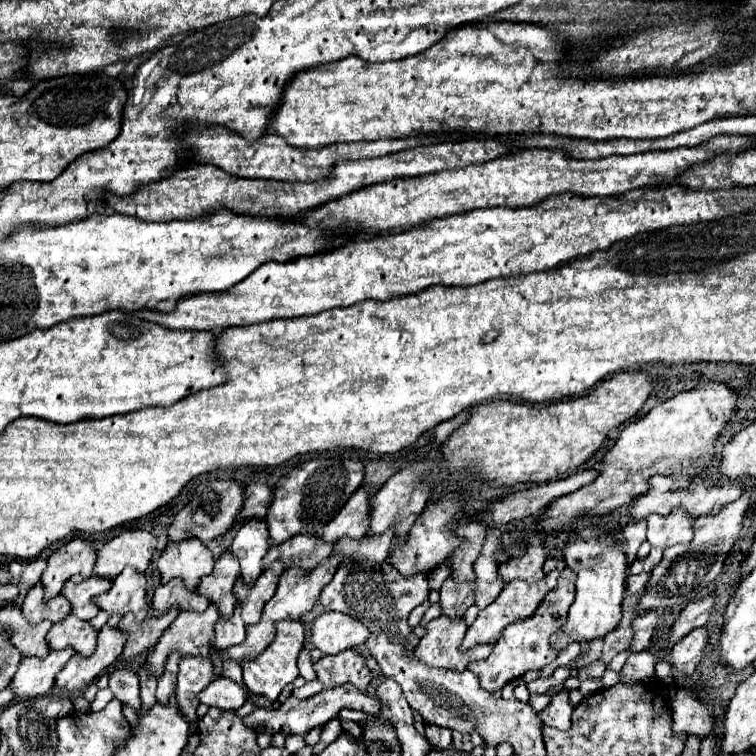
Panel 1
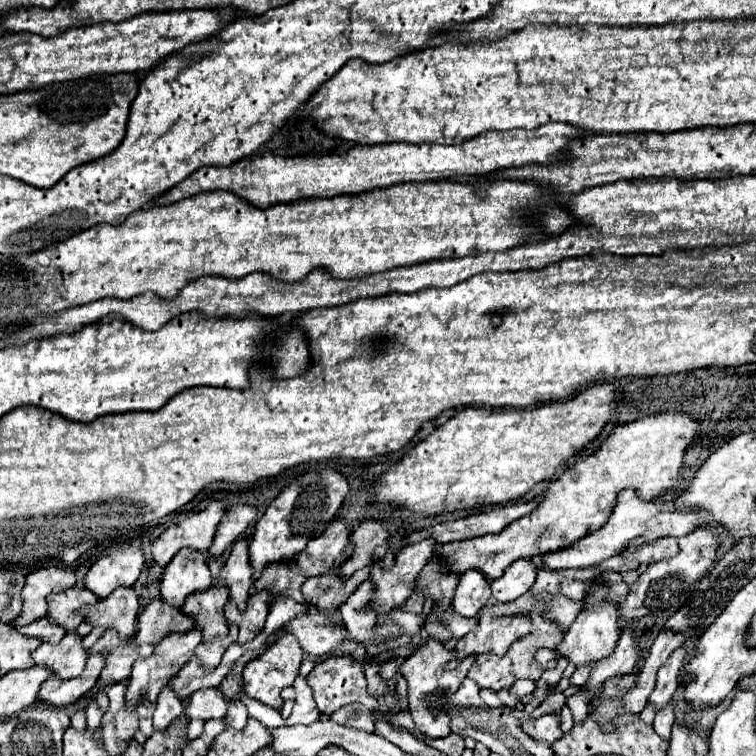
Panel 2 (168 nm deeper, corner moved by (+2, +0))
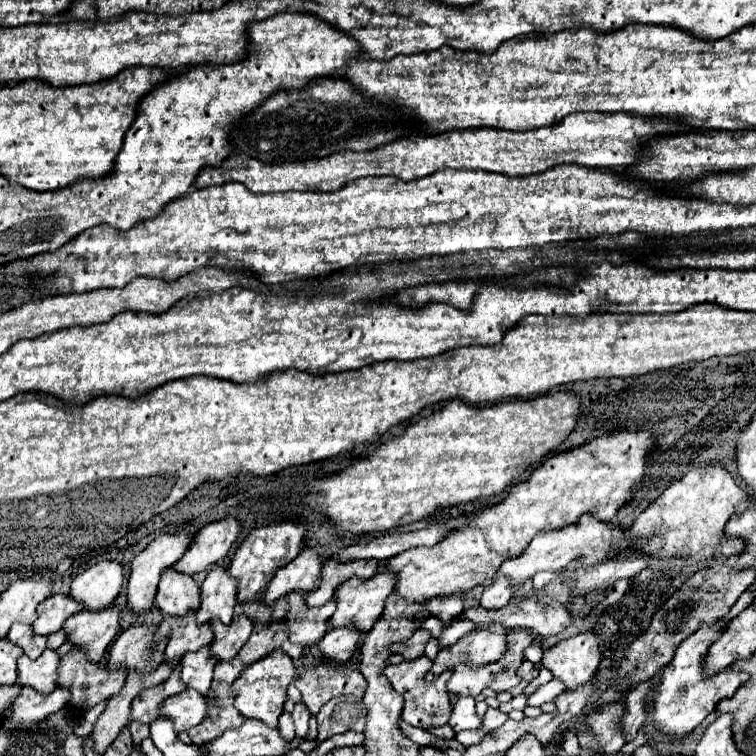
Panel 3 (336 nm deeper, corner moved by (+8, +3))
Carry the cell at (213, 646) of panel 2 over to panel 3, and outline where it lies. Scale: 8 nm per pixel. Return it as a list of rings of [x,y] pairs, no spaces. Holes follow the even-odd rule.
[[[204,646],[198,652],[188,652],[180,662],[182,666],[180,680],[186,684],[186,688],[194,688],[202,696],[206,696],[212,682],[214,664],[216,658],[210,656],[210,646]]]

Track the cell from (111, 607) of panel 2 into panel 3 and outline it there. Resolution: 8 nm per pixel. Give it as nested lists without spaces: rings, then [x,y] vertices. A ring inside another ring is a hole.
[[[108,606],[102,612],[82,610],[64,622],[68,642],[88,656],[92,662],[104,660],[104,654],[118,634],[120,610]]]

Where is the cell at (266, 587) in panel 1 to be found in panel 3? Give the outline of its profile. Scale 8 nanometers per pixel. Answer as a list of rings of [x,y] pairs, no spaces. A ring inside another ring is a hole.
[[[242,614],[230,626],[212,620],[210,628],[214,632],[214,640],[210,644],[210,652],[220,662],[226,662],[238,654],[238,650],[246,644],[252,634],[252,622]]]

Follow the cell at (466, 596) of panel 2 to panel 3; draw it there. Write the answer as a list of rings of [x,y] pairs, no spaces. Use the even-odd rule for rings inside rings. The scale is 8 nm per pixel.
[[[446,596],[446,598],[434,598],[426,602],[426,608],[430,616],[442,620],[442,622],[452,622],[456,620],[462,610],[464,610],[464,598],[462,596]]]

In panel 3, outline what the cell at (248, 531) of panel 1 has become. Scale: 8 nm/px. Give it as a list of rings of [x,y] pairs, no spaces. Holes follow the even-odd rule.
[[[224,568],[212,570],[200,586],[202,604],[196,612],[196,622],[206,624],[218,618],[222,624],[232,622],[232,612],[236,606],[236,582]]]

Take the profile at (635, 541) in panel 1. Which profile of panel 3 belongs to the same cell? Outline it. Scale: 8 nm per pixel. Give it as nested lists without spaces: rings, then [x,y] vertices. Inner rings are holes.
[[[538,572],[534,578],[532,578],[532,584],[536,590],[540,590],[542,586],[546,586],[548,582],[552,582],[554,578],[562,578],[564,572]]]

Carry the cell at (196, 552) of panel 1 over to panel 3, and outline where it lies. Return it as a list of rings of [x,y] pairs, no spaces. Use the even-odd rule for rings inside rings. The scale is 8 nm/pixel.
[[[168,568],[158,584],[156,606],[162,614],[168,616],[184,616],[190,610],[200,608],[200,586],[192,576],[180,574]]]

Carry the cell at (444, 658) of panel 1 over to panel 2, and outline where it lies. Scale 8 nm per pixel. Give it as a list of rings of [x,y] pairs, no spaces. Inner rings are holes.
[[[432,637],[426,639],[408,659],[402,661],[400,673],[408,681],[408,701],[410,701],[410,711],[414,717],[414,723],[418,731],[426,737],[432,739],[442,739],[450,735],[450,719],[448,717],[438,717],[438,705],[442,705],[440,699],[436,699],[442,693],[456,691],[464,679],[464,673],[458,673],[450,667],[450,661],[454,661],[454,649],[448,651],[442,641],[436,641]]]

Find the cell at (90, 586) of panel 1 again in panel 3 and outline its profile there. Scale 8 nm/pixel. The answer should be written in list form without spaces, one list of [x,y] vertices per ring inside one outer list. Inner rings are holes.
[[[62,594],[48,596],[44,602],[38,604],[38,620],[32,624],[32,630],[42,636],[54,634],[62,628],[66,618],[78,614],[82,608],[84,606],[70,596],[62,596]]]

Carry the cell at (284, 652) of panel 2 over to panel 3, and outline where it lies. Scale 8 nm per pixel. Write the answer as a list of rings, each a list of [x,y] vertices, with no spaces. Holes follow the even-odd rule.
[[[274,650],[266,658],[250,664],[244,668],[242,676],[232,684],[232,694],[234,694],[234,706],[244,718],[256,718],[262,720],[264,724],[278,728],[278,718],[284,712],[284,702],[286,702],[286,688],[294,680],[294,664],[288,654],[282,650]]]

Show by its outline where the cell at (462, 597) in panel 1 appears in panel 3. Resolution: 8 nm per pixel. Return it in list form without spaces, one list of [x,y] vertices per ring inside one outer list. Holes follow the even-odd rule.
[[[416,630],[406,642],[392,644],[390,652],[404,656],[404,660],[414,660],[414,658],[420,658],[424,654],[424,646],[426,646],[428,640],[430,640],[428,630]]]

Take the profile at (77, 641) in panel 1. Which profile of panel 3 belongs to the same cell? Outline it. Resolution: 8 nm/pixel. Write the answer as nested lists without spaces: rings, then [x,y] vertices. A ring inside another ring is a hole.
[[[44,650],[38,660],[20,656],[16,682],[20,686],[30,686],[42,694],[50,694],[56,688],[58,662],[60,662],[60,656],[56,654],[56,650]]]

